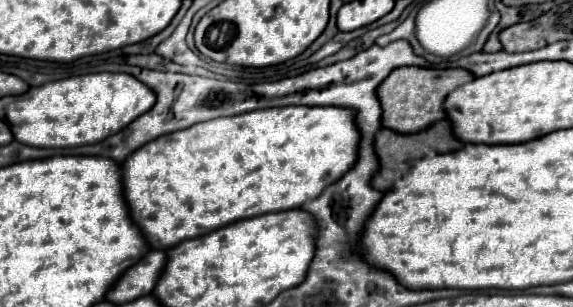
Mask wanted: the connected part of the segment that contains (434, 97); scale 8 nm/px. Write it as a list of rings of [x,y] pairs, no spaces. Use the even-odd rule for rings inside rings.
[[[403,66],[393,70],[385,82],[379,86],[379,100],[383,106],[383,126],[401,134],[415,134],[431,124],[443,120],[445,114],[445,98],[459,86],[471,82],[475,76],[465,68],[419,68],[419,66]]]

